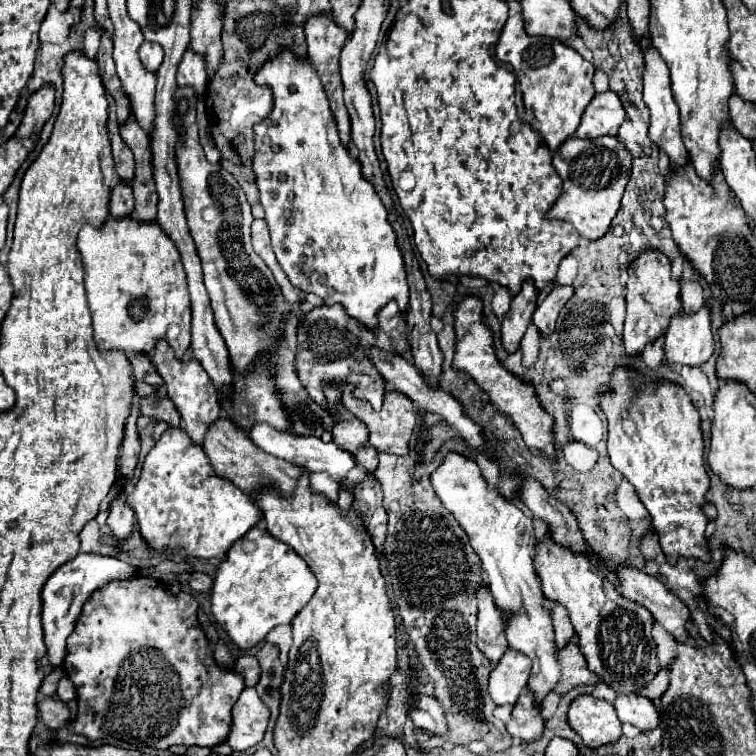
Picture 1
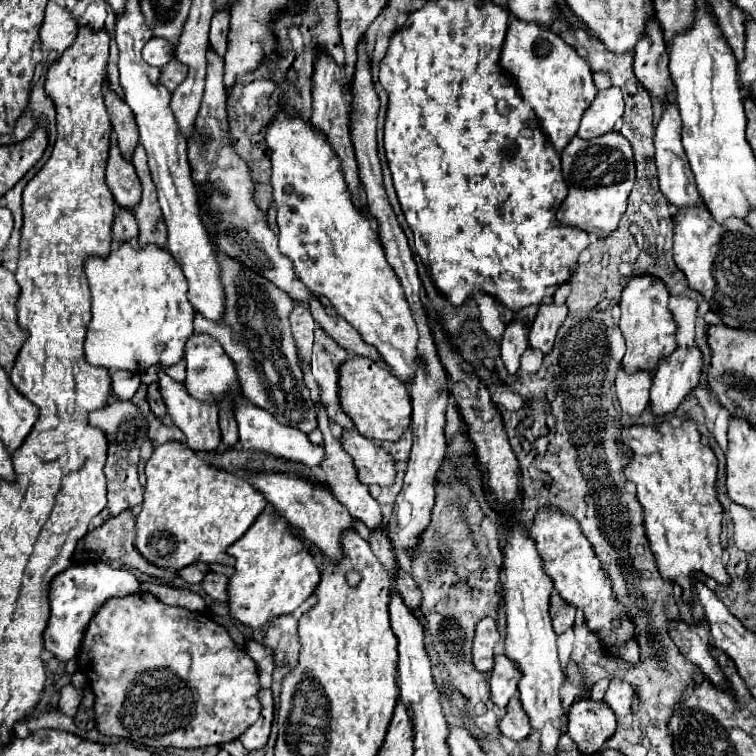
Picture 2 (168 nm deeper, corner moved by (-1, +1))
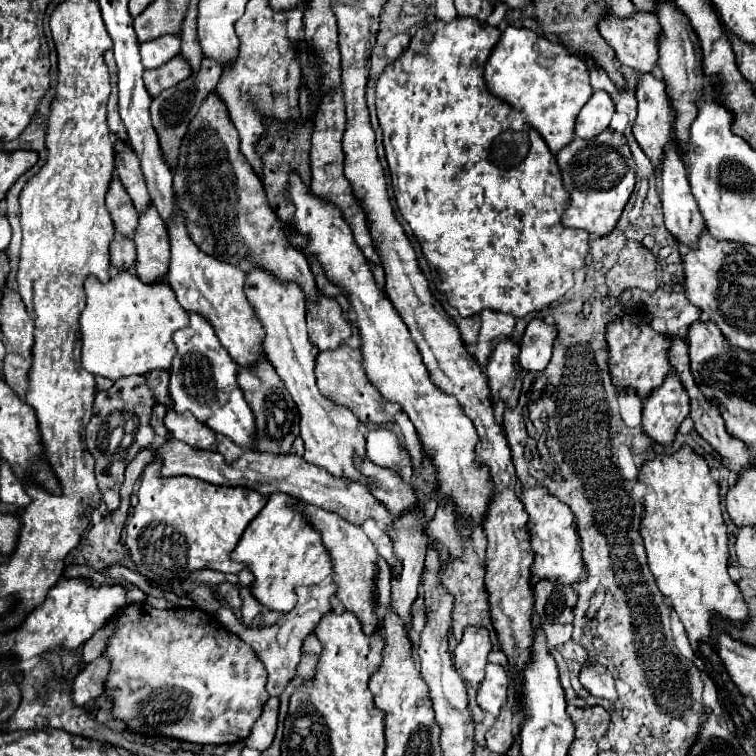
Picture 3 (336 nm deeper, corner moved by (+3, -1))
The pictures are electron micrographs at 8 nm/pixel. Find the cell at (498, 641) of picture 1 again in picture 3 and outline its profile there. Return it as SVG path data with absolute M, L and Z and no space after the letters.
M467 627L461 643L455 647L455 669L467 683L479 685L483 681L489 651L489 631L485 627Z

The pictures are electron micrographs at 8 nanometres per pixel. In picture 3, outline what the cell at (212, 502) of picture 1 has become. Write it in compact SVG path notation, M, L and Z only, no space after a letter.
M153 461L145 467L141 477L141 487L137 491L139 503L133 509L133 519L129 519L125 527L125 545L131 551L131 559L137 571L155 583L167 585L173 581L181 581L197 569L215 569L223 573L239 573L243 565L229 559L229 553L235 549L249 521L261 511L267 503L267 497L251 491L247 487L219 487L205 483L195 477L163 477L161 461Z

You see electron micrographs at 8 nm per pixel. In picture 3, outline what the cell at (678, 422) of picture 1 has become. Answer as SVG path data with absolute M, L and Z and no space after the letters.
M683 445L673 455L661 455L655 461L647 461L637 477L639 483L647 487L645 493L645 515L641 519L641 537L645 541L649 569L657 581L659 591L671 599L673 611L679 615L687 637L693 647L699 641L707 641L711 633L711 617L721 613L733 621L747 619L747 603L739 591L739 587L731 581L727 573L729 563L729 549L727 549L727 527L721 517L721 503L719 503L719 485L709 473L709 465L703 455L695 453L689 445Z

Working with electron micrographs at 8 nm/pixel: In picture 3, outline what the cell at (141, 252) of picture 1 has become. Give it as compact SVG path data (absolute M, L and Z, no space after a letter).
M123 269L107 283L89 275L85 293L87 305L79 319L79 333L83 343L81 363L89 373L117 381L127 375L145 375L153 369L171 367L177 355L171 337L177 329L187 327L189 313L179 307L173 289L165 281L145 285L137 275Z

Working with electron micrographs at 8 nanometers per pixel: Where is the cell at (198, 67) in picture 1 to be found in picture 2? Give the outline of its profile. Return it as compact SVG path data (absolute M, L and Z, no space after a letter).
M173 59L171 63L167 63L165 67L161 67L161 77L159 81L163 81L163 85L173 91L179 83L183 83L187 77L187 65L179 63L177 59Z

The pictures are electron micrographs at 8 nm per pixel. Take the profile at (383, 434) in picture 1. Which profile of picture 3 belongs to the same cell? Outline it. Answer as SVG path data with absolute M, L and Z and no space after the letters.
M343 343L343 347L335 349L335 351L323 351L317 357L317 367L315 367L315 377L317 377L317 387L319 391L331 399L337 405L343 405L347 409L351 409L355 413L355 417L361 423L375 423L375 425L387 425L393 423L395 413L401 409L395 403L385 401L379 391L371 385L371 381L367 379L363 365L361 365L361 351L359 349L351 349L349 345Z

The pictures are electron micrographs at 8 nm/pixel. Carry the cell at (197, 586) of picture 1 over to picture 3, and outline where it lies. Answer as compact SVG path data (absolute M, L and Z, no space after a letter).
M219 583L219 585L215 587L215 593L217 593L217 597L219 597L223 603L227 603L231 609L241 607L239 587L237 587L237 585L233 585L233 583Z

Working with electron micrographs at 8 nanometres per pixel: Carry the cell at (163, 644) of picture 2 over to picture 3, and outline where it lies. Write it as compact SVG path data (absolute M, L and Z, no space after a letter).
M131 603L119 609L119 613L109 619L109 625L113 635L103 653L111 659L105 693L113 703L111 715L123 721L127 731L143 737L179 739L197 745L233 745L249 735L269 699L265 691L267 671L253 649L215 621L213 615L201 609L181 607L159 611L149 603Z

